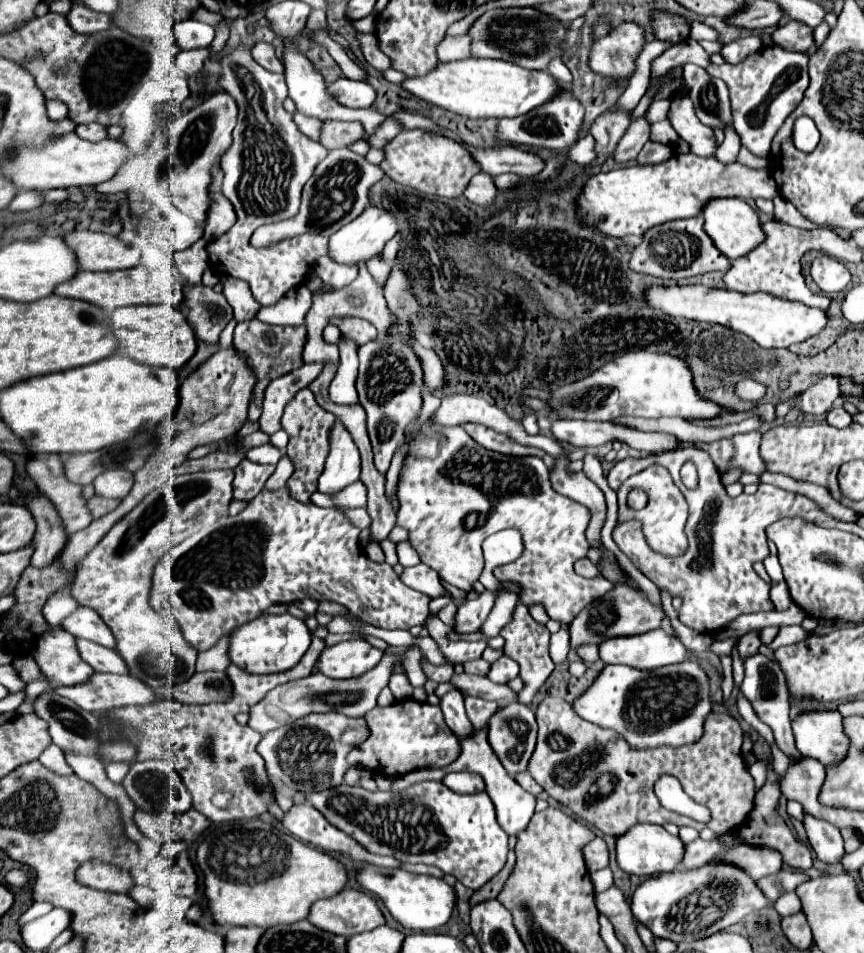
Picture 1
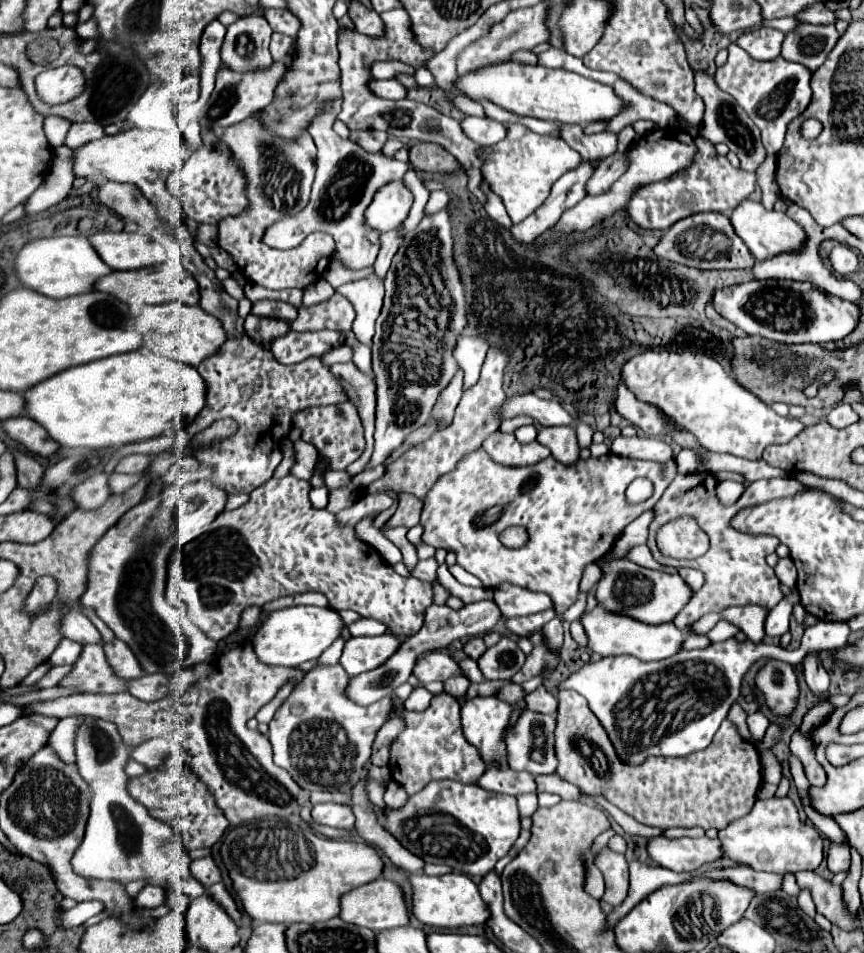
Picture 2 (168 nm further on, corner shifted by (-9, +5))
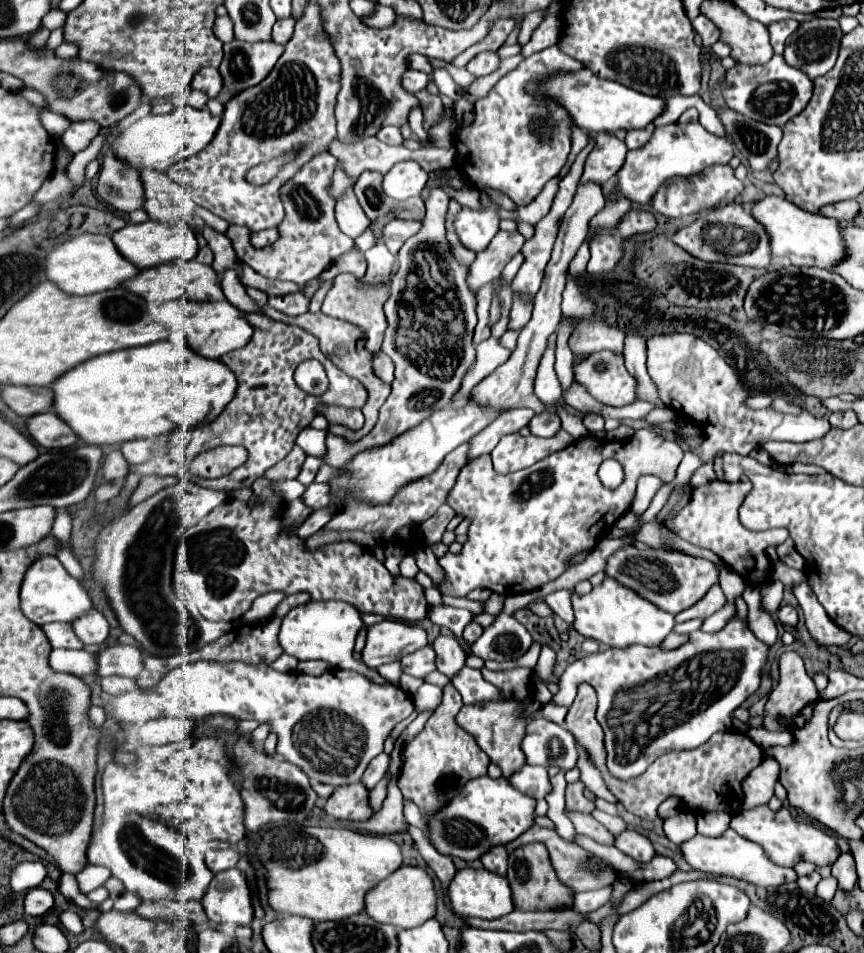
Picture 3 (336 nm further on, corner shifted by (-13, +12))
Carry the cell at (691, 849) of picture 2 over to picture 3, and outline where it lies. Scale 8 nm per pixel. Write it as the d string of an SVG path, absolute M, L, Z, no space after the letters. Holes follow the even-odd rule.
M727 830L725 834L717 836L717 838L707 838L707 836L693 836L691 840L681 844L681 854L687 860L687 864L695 870L703 870L703 872L715 872L721 876L733 876L733 878L743 878L751 884L757 886L781 886L785 882L795 882L797 880L797 872L793 868L785 868L785 866L777 866L761 856L763 850L753 844L751 840L745 840L743 836L739 836L733 830Z

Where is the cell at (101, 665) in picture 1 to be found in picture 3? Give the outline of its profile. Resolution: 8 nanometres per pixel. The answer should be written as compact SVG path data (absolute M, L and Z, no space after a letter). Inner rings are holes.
M45 556L35 560L27 570L21 584L21 612L35 624L43 626L49 622L73 624L77 618L85 616L93 608L89 594L83 590L77 578L73 578L55 556Z

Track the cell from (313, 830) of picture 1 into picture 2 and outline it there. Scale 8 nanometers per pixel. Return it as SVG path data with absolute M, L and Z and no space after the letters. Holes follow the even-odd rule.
M339 803L315 805L311 815L319 825L341 827L341 829L349 829L349 827L355 825L355 815L353 815L349 805L339 805Z

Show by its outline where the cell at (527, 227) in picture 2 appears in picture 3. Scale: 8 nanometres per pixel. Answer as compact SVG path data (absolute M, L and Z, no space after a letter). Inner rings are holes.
M499 230L491 244L481 250L475 262L469 266L469 288L479 290L481 286L499 278L505 264L523 248L525 236L515 232Z

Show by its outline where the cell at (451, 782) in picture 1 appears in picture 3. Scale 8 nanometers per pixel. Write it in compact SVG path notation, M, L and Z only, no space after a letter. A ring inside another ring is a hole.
M525 764L521 770L513 772L507 782L517 788L519 792L531 796L531 798L545 798L545 794L551 790L551 782L547 776L545 766L529 766Z

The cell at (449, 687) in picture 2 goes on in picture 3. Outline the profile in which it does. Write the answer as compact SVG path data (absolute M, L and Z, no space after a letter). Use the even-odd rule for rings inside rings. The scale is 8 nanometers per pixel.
M439 636L433 642L433 648L437 652L437 670L447 678L457 676L457 672L461 672L461 668L465 666L467 658L461 644L451 636Z

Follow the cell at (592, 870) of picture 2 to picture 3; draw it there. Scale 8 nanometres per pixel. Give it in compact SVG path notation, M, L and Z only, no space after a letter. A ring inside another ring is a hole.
M533 824L533 826L531 826L527 832L523 832L517 840L509 842L509 844L507 844L507 850L511 852L511 850L515 850L517 846L529 844L529 842L545 842L545 846L547 846L549 852L551 852L551 858L555 858L555 872L557 872L557 876L561 876L561 880L563 880L569 888L573 888L573 892L599 890L599 888L603 888L603 886L611 886L611 884L617 880L617 872L615 872L611 866L597 864L595 870L591 870L593 858L595 858L591 852L583 850L581 846L577 846L577 844L573 844L573 842L565 842L555 830L541 828L541 826L537 826L537 824Z

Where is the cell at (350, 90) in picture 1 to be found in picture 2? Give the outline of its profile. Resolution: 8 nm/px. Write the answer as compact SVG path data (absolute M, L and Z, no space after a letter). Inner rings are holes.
M389 79L389 81L373 81L369 83L369 89L373 89L375 95L383 97L383 99L405 99L407 97L407 87L403 87L397 79Z

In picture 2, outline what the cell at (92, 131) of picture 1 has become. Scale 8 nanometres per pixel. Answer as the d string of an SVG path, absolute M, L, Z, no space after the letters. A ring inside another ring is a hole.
M73 123L67 137L65 137L65 145L71 149L77 149L89 141L101 139L103 135L105 133L103 133L103 127L99 123Z

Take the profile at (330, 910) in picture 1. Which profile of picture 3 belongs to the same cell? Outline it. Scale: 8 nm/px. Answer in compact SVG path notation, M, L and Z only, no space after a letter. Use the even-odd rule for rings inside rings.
M401 866L365 894L365 912L379 924L393 924L397 928L415 928L435 916L435 900L437 898L431 876L423 868Z

